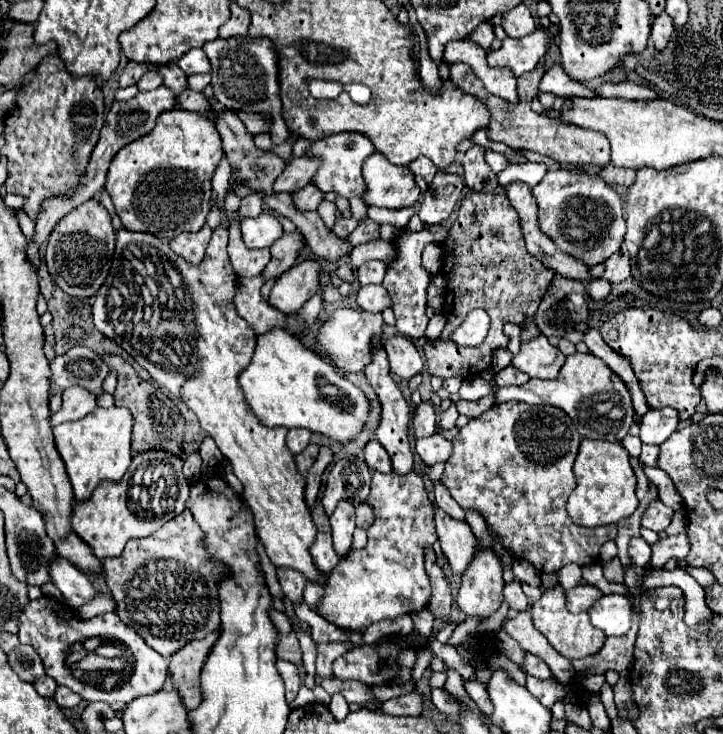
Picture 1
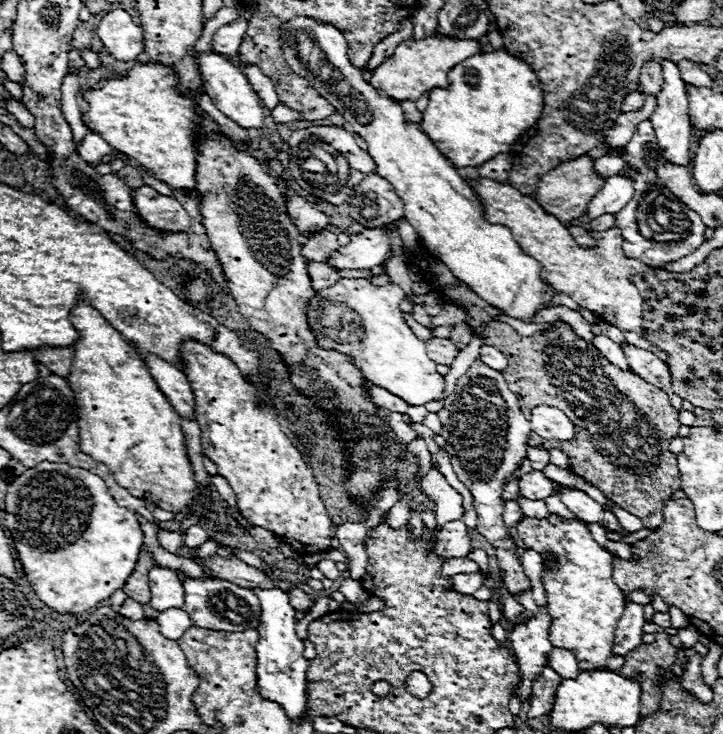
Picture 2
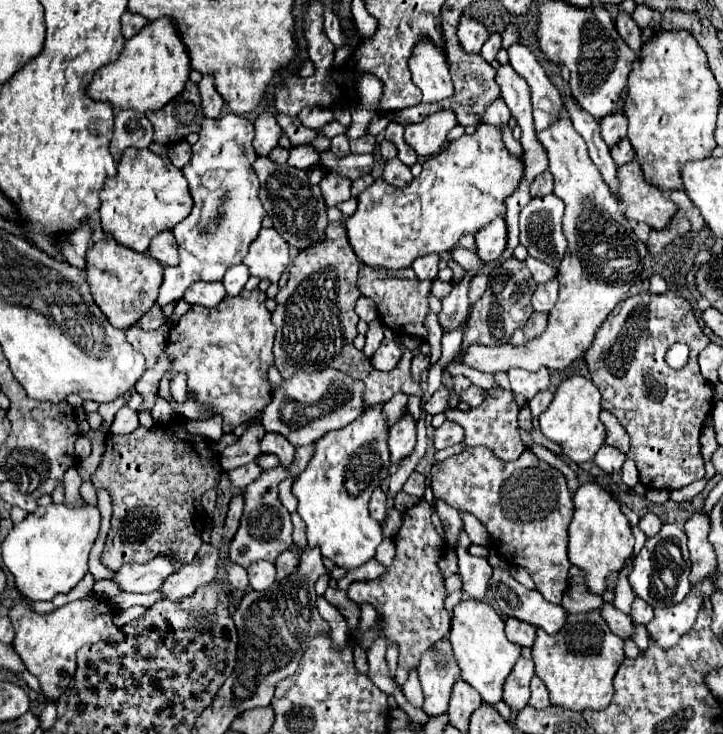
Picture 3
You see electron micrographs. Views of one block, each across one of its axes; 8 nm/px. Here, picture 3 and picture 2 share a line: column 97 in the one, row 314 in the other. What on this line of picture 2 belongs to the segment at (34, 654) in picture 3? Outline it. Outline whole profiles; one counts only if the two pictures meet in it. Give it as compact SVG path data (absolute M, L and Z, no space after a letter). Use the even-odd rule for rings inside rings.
M476 180L474 182L474 192L482 198L484 204L484 214L492 224L504 224L512 230L514 240L518 242L518 246L532 258L536 258L542 266L544 266L544 280L548 284L552 284L552 288L556 288L562 294L568 294L572 300L576 300L582 308L592 310L596 314L600 314L600 318L612 326L618 326L622 332L636 332L640 336L644 336L644 328L642 328L642 296L638 292L638 288L632 284L632 276L636 272L650 272L654 268L642 264L640 260L634 258L626 258L622 252L622 234L620 230L614 226L610 230L604 232L592 232L592 236L596 236L596 246L592 248L580 248L572 234L568 232L568 228L558 222L552 214L544 212L540 208L540 204L536 204L536 200L532 200L530 196L520 194L516 188L512 188L510 184L502 184L502 182L494 182L494 180Z

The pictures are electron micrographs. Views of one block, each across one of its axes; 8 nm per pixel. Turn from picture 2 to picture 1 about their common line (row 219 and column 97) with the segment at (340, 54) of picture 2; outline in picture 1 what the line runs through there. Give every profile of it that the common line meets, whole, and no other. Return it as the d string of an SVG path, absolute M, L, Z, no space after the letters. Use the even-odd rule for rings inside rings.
M110 406L96 408L80 420L64 422L54 428L56 448L66 464L66 472L74 486L76 500L88 500L88 494L94 492L96 484L104 478L120 480L130 466L132 448L130 448L130 432L132 432L132 414L128 408Z

